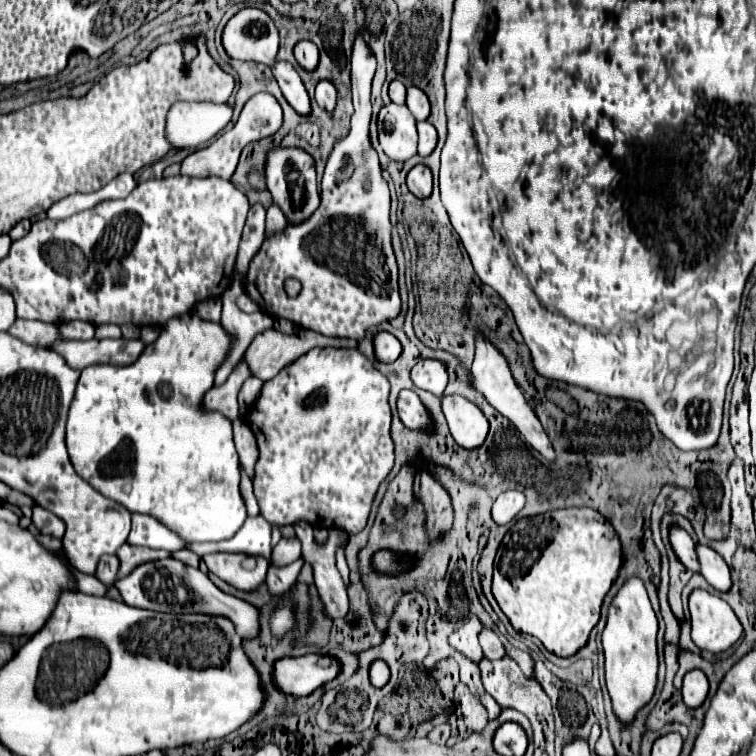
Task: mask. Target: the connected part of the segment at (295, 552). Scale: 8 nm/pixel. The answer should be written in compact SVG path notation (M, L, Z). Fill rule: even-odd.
M281 538L279 544L273 548L273 564L285 566L295 562L301 556L301 544L299 538Z

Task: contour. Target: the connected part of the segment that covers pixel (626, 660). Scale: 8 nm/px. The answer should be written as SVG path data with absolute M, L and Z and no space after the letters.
M631 578L613 598L609 606L609 620L603 630L605 650L605 678L613 704L613 714L623 726L633 724L637 712L647 706L657 686L657 616L647 598L647 590L639 578Z

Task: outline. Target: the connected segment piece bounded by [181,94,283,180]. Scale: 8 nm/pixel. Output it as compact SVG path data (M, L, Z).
M255 94L243 108L237 124L221 134L213 144L209 144L207 148L199 148L195 150L193 154L189 154L183 162L181 162L181 174L183 176L191 176L191 178L207 178L207 176L219 176L219 178L231 178L235 168L237 168L237 162L239 162L239 154L243 150L245 144L253 142L253 140L259 140L259 138L267 138L271 136L273 132L279 130L283 122L283 112L281 112L281 106L279 102L271 96L271 94Z

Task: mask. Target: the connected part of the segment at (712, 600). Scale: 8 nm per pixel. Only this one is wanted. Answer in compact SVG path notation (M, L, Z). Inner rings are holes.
M695 590L689 596L691 612L691 638L697 648L711 654L729 650L743 634L741 622L737 620L731 606L705 590Z

